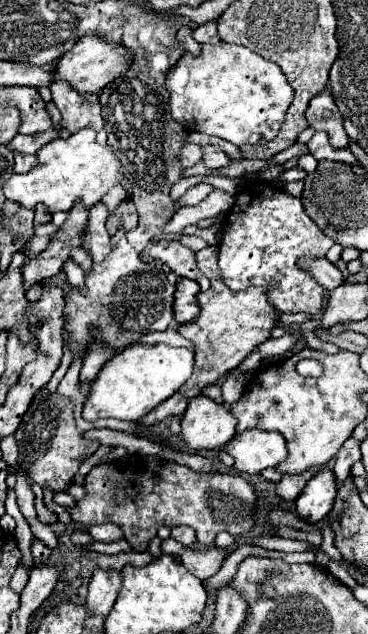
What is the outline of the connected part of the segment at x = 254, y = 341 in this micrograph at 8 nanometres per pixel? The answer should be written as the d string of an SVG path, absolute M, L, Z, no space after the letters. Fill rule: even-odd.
M247 287L243 291L225 289L221 293L207 289L203 293L197 293L199 315L193 321L177 327L177 333L181 333L185 339L193 343L193 355L195 355L193 375L167 401L163 401L163 405L157 405L147 417L143 417L139 421L141 427L151 427L173 415L183 415L187 401L191 397L201 395L201 391L207 385L215 383L219 377L239 367L239 363L253 351L253 347L259 347L263 341L271 337L271 331L277 321L277 309L271 307L265 293L267 289L259 287Z

